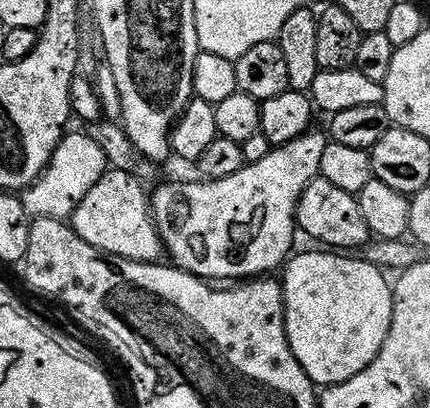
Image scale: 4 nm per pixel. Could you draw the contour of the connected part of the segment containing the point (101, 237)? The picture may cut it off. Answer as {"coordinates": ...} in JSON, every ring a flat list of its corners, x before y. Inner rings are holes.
{"coordinates":[[112,168,106,169,105,173,99,176,95,184,91,185,86,194,78,200,71,215,74,232,106,256,114,254,136,262,151,262,160,259,163,254,161,239,157,236,157,228,153,224,153,219,149,217,146,191,143,192,141,189,143,189,142,183,132,178,127,172]]}

